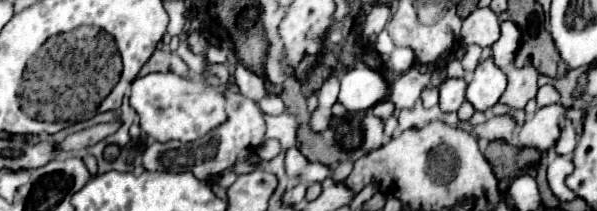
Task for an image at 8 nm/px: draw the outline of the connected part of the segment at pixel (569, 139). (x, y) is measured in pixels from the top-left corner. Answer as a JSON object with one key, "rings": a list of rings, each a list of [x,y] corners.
{"rings":[[[563,118],[561,122],[559,122],[559,126],[561,126],[561,136],[559,136],[559,144],[555,144],[555,152],[557,154],[561,154],[561,156],[569,156],[573,150],[575,150],[575,144],[577,144],[577,134],[575,134],[575,130],[573,130],[573,126],[571,126],[571,120],[567,120],[567,118]]]}

